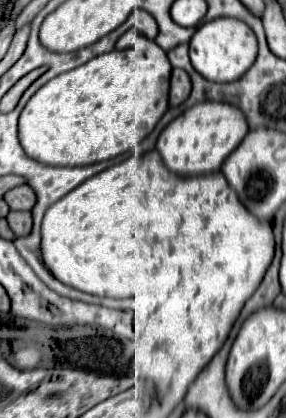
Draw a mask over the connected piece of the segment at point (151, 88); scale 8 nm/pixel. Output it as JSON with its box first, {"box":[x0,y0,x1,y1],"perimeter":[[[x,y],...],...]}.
{"box":[20,39,172,167],"perimeter":[[[144,39],[142,45],[102,53],[88,63],[60,73],[58,77],[44,83],[32,99],[26,103],[20,115],[20,143],[28,157],[56,167],[74,167],[74,165],[92,165],[98,161],[112,159],[136,147],[160,121],[168,109],[168,87],[170,87],[172,65],[166,57],[166,51],[156,45],[156,41]]]}

